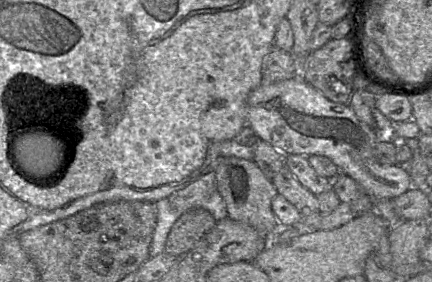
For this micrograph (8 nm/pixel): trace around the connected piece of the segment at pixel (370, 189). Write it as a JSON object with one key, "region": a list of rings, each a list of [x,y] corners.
{"region":[[[294,75],[276,83],[261,83],[248,96],[246,104],[246,124],[252,128],[257,136],[285,155],[321,155],[329,158],[340,170],[355,180],[365,191],[349,203],[340,202],[335,210],[328,214],[312,214],[294,225],[301,234],[317,230],[332,230],[367,212],[374,212],[375,201],[380,199],[394,199],[412,187],[412,180],[405,166],[384,165],[373,156],[375,142],[381,138],[373,128],[362,122],[351,109],[349,104],[336,103],[328,100],[321,92],[305,82],[300,76]]]}

